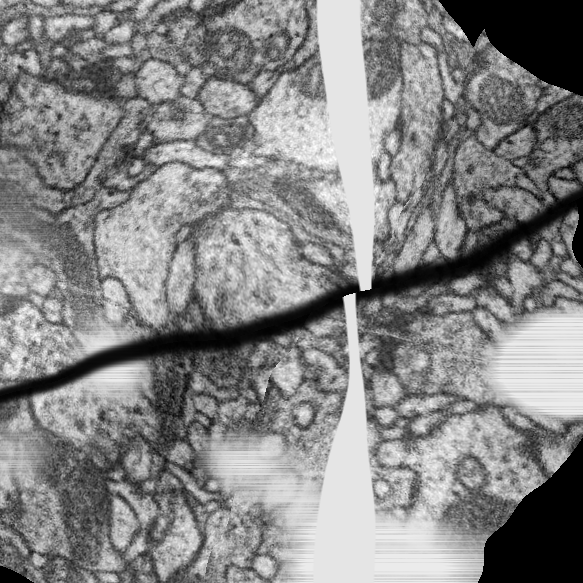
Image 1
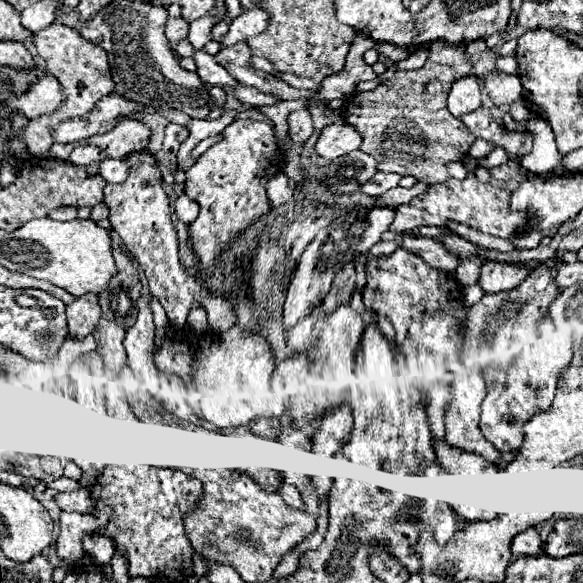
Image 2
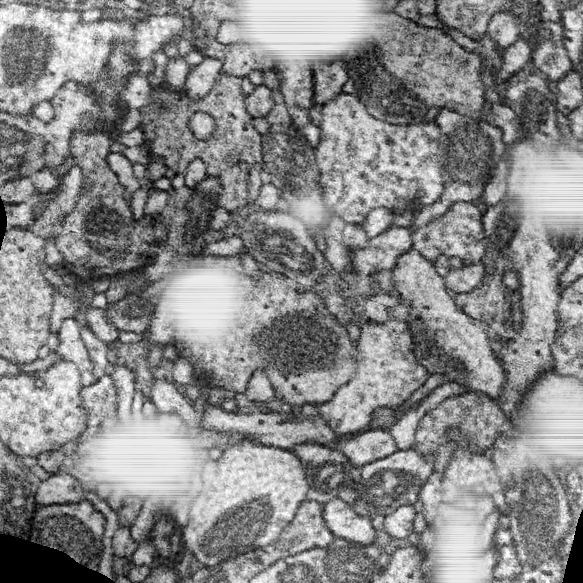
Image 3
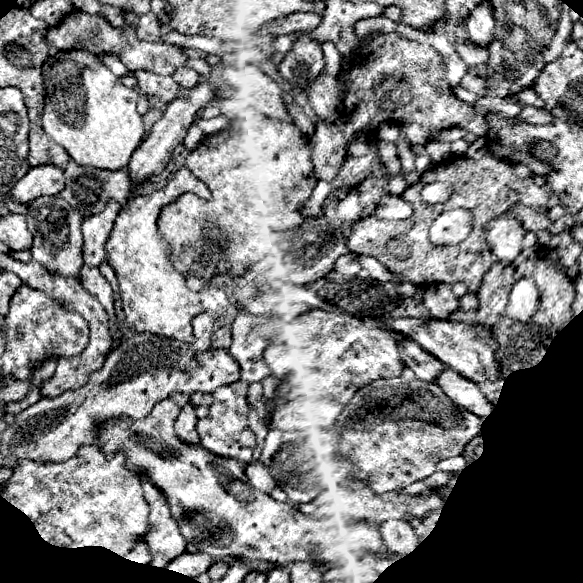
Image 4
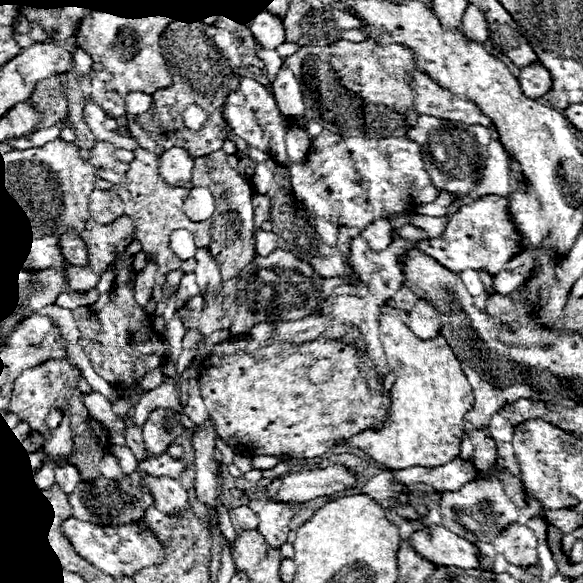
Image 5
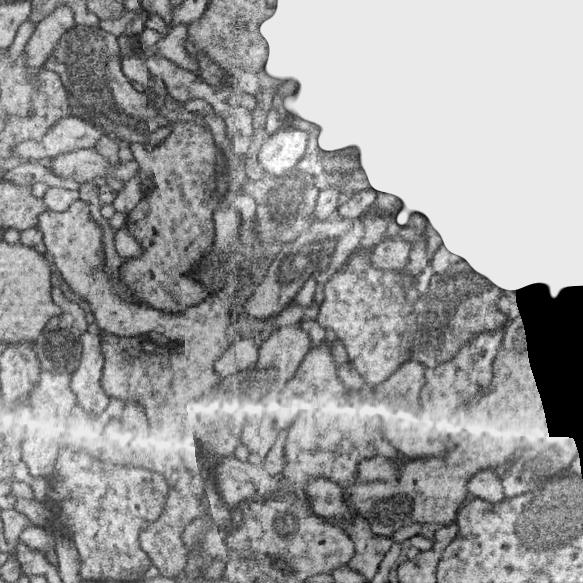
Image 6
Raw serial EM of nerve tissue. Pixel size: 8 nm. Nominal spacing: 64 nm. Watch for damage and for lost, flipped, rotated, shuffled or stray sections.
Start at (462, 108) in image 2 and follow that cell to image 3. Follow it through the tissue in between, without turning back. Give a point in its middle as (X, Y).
(199, 81)

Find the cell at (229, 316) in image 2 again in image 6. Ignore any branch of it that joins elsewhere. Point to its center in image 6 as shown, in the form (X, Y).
(74, 239)

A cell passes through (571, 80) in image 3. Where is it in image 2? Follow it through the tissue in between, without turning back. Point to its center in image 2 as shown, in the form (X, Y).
(527, 543)

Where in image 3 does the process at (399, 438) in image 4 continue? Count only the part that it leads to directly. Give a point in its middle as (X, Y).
(406, 73)

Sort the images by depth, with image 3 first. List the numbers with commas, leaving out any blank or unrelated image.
3, 4, 5, 1, 6, 2

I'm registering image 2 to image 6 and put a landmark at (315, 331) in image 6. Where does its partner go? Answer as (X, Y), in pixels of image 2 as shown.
(364, 316)

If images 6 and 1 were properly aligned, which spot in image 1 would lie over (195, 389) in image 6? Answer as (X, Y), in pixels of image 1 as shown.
(100, 255)

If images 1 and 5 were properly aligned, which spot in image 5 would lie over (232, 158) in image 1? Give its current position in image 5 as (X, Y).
(382, 484)

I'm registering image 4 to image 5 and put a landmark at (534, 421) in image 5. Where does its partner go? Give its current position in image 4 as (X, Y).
(83, 350)

